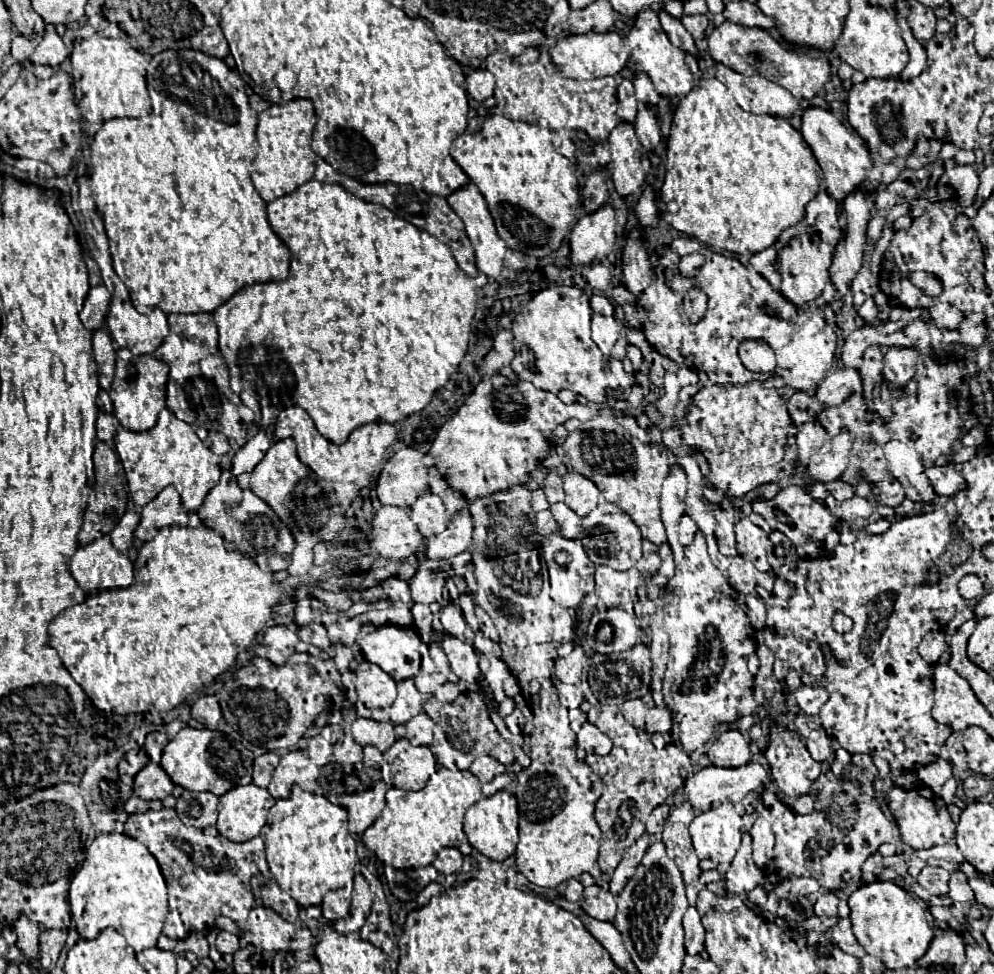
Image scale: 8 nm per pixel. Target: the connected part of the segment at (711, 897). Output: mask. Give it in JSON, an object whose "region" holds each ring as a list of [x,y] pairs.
{"region":[[[702,889],[702,891],[698,893],[696,909],[698,909],[702,915],[704,915],[704,913],[708,913],[708,911],[718,909],[718,895],[714,895],[714,893],[712,893],[712,891],[708,891],[708,889]]]}

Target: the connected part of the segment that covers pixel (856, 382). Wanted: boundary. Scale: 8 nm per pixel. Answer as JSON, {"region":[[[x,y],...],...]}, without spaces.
{"region":[[[846,365],[828,371],[816,387],[816,397],[824,405],[840,405],[846,397],[854,393],[862,393],[860,375],[856,369]]]}

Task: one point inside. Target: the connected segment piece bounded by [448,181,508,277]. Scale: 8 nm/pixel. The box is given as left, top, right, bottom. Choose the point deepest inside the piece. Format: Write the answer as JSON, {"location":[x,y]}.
{"location":[467,201]}

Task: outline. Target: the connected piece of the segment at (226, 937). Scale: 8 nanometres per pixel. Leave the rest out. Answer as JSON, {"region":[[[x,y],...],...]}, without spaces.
{"region":[[[218,931],[216,949],[218,949],[222,955],[224,955],[224,953],[236,953],[236,951],[238,951],[238,937],[232,935],[232,933]]]}

